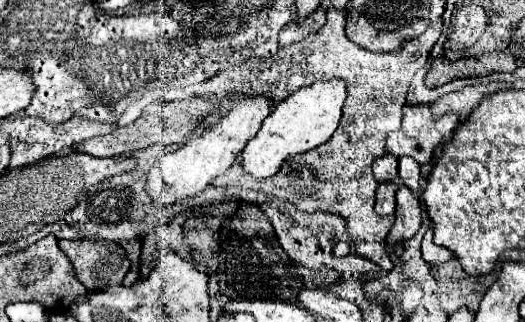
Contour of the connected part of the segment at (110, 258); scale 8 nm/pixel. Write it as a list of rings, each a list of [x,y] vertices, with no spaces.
[[[61,241],[59,243],[61,251],[69,257],[73,263],[77,279],[87,287],[89,293],[95,291],[105,291],[107,285],[121,285],[125,273],[129,271],[129,259],[125,251],[117,243],[107,243],[107,241]]]

